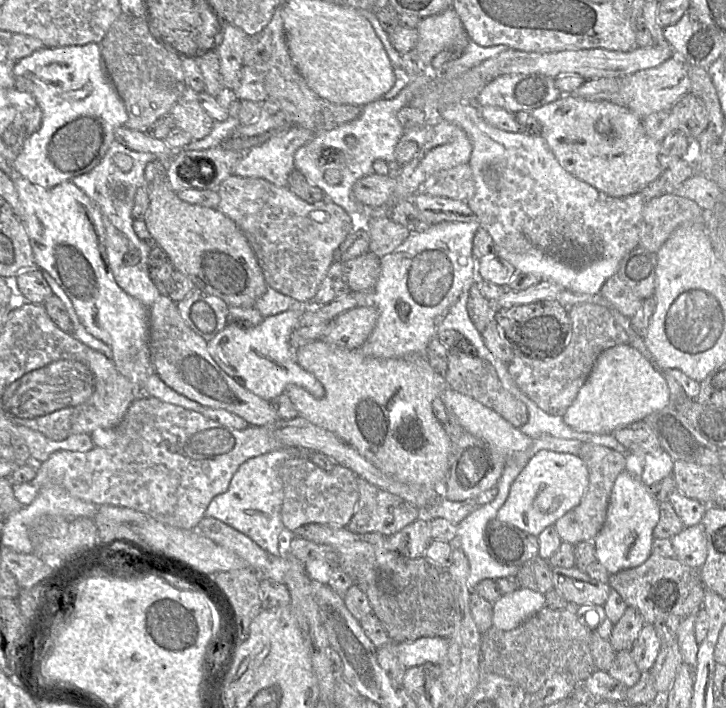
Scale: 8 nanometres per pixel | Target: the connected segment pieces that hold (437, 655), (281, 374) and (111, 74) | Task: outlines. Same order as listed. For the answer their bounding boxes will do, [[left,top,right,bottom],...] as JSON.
[[395,637,448,668],[207,309,325,401],[99,14,187,132]]

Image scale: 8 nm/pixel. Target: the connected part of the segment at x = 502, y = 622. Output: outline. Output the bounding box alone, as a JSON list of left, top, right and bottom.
[493,587,545,630]

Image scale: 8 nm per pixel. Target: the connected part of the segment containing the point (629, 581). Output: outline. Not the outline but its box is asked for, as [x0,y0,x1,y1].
[609,553,708,624]

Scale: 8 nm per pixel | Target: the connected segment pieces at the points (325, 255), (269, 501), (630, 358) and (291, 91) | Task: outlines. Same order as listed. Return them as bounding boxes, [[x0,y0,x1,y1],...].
[[217,175,357,304],[205,448,310,556],[562,344,670,434],[243,7,362,134]]

